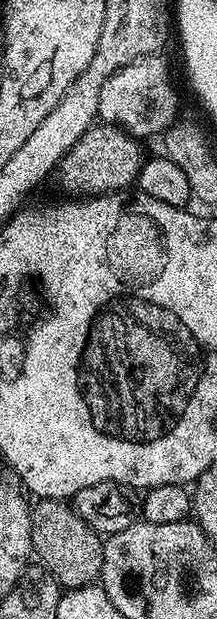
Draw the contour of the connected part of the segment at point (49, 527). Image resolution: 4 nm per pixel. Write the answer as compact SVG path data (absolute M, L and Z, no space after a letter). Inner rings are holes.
M41 498L32 506L32 552L64 590L93 585L100 577L104 544L101 535L77 516L67 501Z

